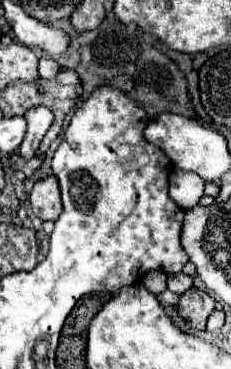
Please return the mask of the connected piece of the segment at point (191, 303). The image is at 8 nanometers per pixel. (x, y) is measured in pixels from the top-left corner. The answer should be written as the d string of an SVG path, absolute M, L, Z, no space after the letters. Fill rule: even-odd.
M191 287L181 295L181 301L179 301L177 309L179 309L179 315L183 319L187 319L187 323L191 327L203 331L207 317L215 309L215 301L205 291L201 291L197 287Z

